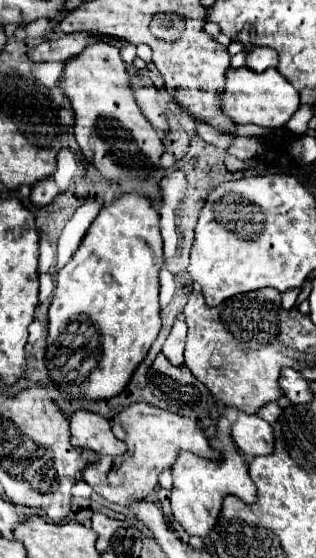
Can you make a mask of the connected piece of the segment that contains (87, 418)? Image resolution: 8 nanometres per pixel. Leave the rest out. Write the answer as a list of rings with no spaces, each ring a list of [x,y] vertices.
[[[84,408],[70,414],[70,434],[74,446],[90,448],[100,456],[118,456],[126,452],[126,444],[112,434],[108,420]]]

